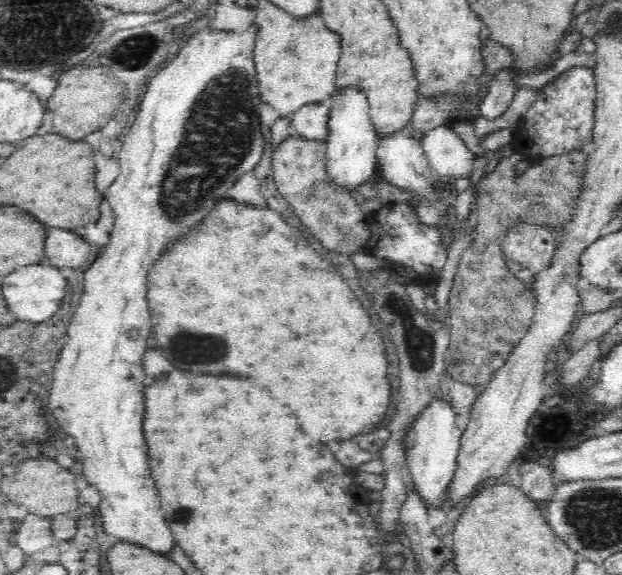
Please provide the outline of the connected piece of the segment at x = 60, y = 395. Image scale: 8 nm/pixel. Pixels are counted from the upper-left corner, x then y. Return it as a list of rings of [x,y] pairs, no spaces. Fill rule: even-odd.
[[[253,23],[237,33],[236,31],[223,31],[222,29],[214,29],[208,26],[206,29],[193,34],[183,48],[179,48],[177,55],[169,61],[169,65],[154,73],[151,77],[151,83],[148,83],[149,89],[147,93],[142,94],[142,101],[139,104],[139,113],[125,137],[125,143],[119,151],[119,165],[121,165],[121,173],[115,179],[115,183],[105,191],[105,201],[111,203],[111,209],[115,213],[115,225],[110,228],[110,241],[102,249],[98,249],[98,254],[94,262],[84,273],[84,289],[80,297],[79,307],[71,323],[67,329],[68,339],[65,345],[60,349],[57,355],[57,363],[53,369],[53,387],[49,393],[49,407],[53,417],[57,419],[57,425],[61,427],[60,431],[65,436],[71,436],[77,445],[74,449],[78,449],[83,453],[82,463],[84,470],[81,472],[84,479],[90,485],[95,485],[99,489],[100,503],[98,511],[102,518],[102,527],[107,535],[113,535],[119,540],[128,540],[131,543],[140,544],[141,547],[152,548],[153,551],[160,551],[169,556],[169,551],[173,547],[173,535],[165,523],[163,517],[163,509],[159,505],[159,497],[155,491],[155,483],[151,479],[151,469],[149,469],[149,457],[147,457],[147,443],[145,443],[145,435],[143,435],[143,417],[145,417],[145,371],[143,371],[143,353],[147,349],[147,339],[153,337],[153,323],[149,319],[149,308],[147,295],[147,279],[148,271],[152,269],[153,263],[165,253],[165,247],[171,241],[177,241],[179,237],[183,237],[185,233],[189,233],[197,223],[201,223],[205,219],[205,215],[209,215],[217,201],[227,199],[225,193],[229,189],[229,183],[235,183],[241,175],[252,171],[259,165],[264,152],[264,136],[261,132],[261,103],[262,97],[258,88],[258,79],[256,63],[254,60],[254,47],[256,44],[259,27]],[[143,499],[153,499],[151,505],[145,505]]]

